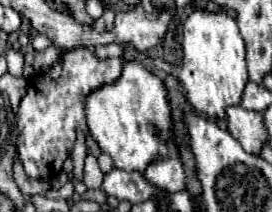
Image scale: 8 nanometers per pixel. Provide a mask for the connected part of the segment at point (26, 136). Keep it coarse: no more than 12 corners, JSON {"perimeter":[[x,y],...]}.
{"perimeter":[[61,50],[27,80],[17,152],[31,178],[61,172],[77,128],[87,154],[91,90],[117,82],[123,58]]}

